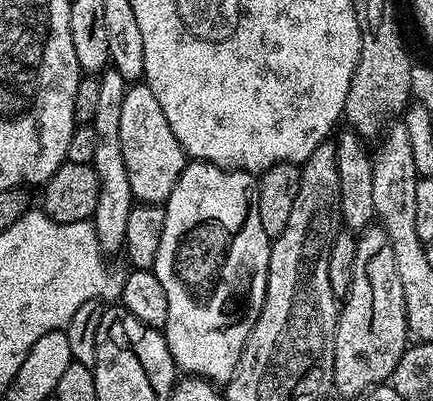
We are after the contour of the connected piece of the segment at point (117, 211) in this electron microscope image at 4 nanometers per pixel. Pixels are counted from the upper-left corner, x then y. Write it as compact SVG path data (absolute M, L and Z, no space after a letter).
M105 69L98 76L98 110L94 112L91 126L98 133L98 141L91 165L98 173L100 188L98 189L98 205L90 220L92 228L98 233L98 245L106 253L119 252L124 246L126 237L126 217L130 217L130 209L134 205L130 177L126 173L126 161L122 161L122 101L126 97L130 84L124 80L122 73Z

